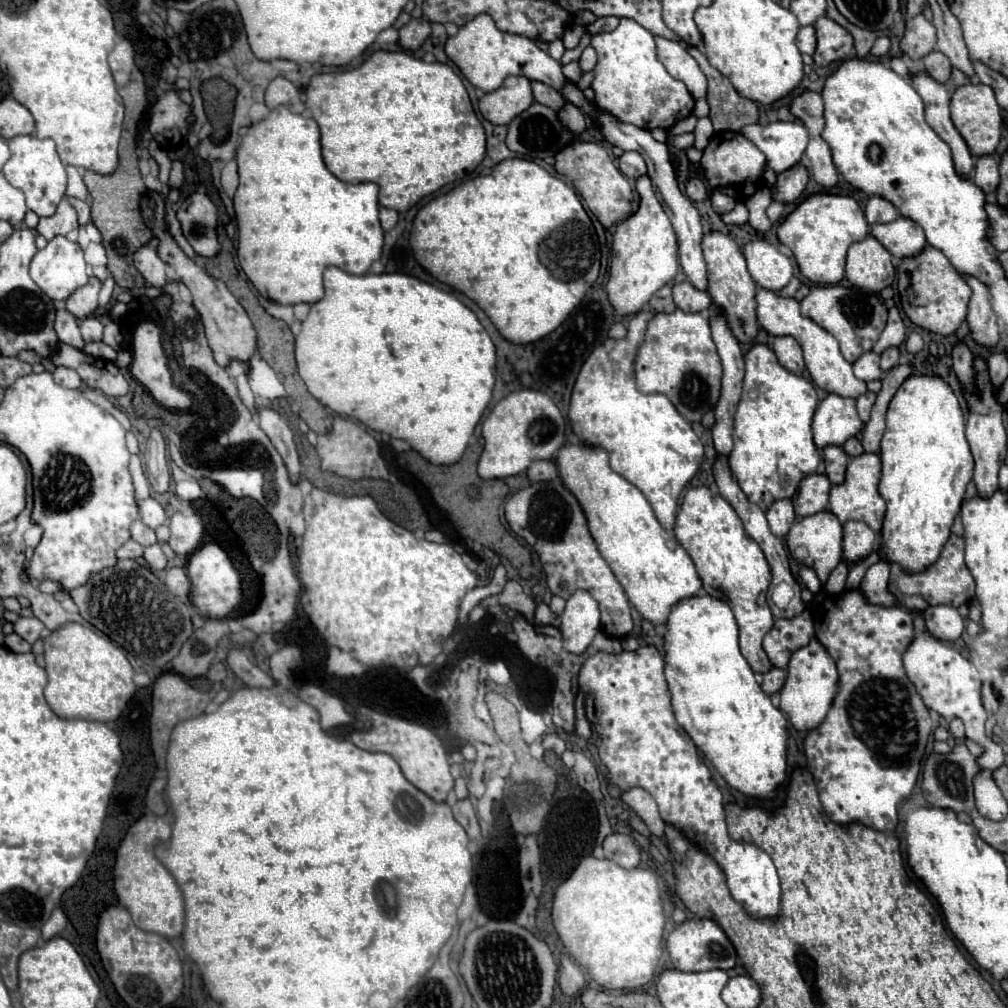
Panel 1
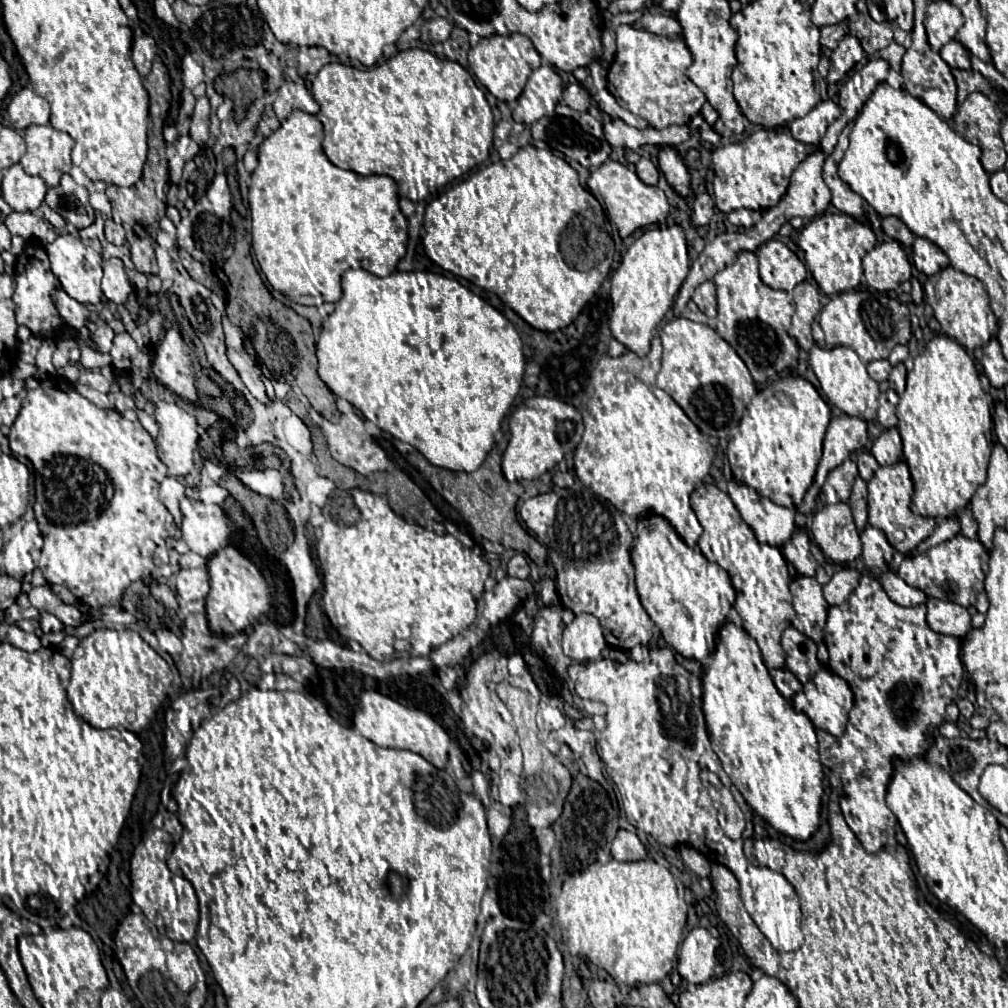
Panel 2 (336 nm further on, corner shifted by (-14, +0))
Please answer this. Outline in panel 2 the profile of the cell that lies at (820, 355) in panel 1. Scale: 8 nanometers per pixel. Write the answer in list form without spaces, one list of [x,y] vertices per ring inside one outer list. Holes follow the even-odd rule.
[[[818,345],[810,351],[810,365],[820,381],[820,387],[826,395],[826,399],[838,407],[842,413],[858,417],[862,421],[874,421],[878,411],[878,385],[870,379],[866,365],[860,361],[860,357],[848,349],[848,347],[836,347],[836,349],[820,349]]]

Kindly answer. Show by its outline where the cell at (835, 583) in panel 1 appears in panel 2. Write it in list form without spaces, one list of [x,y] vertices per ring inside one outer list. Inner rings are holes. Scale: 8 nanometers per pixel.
[[[854,569],[836,571],[832,579],[824,585],[824,599],[828,601],[828,605],[844,603],[854,591],[854,587],[858,587],[858,581],[860,581],[860,573]]]

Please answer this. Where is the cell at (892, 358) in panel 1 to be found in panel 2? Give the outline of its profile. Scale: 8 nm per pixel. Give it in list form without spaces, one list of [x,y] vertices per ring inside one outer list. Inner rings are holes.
[[[900,363],[900,365],[896,365],[894,369],[892,369],[892,373],[890,373],[890,385],[892,385],[892,389],[898,393],[898,395],[902,395],[902,391],[904,391],[904,385],[906,385],[906,367]]]

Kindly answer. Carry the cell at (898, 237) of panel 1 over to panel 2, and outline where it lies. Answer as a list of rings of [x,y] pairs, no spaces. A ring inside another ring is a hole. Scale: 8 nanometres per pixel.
[[[918,237],[914,241],[914,265],[920,273],[930,277],[948,267],[948,257],[934,243]]]

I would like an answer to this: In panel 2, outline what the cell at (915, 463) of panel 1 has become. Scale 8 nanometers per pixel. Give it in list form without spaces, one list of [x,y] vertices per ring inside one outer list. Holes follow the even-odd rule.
[[[936,334],[926,343],[924,351],[914,357],[914,367],[907,373],[906,391],[896,405],[896,417],[904,443],[904,459],[914,481],[912,509],[916,515],[934,519],[952,517],[968,505],[974,489],[986,481],[986,469],[992,451],[986,433],[992,429],[992,414],[984,396],[976,365],[958,341],[945,334]]]

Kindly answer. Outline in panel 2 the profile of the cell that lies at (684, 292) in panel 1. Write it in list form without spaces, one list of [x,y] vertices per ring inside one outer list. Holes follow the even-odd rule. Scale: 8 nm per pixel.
[[[702,283],[694,291],[692,301],[698,305],[698,309],[702,313],[706,313],[708,317],[716,317],[716,287],[714,287],[714,283]]]

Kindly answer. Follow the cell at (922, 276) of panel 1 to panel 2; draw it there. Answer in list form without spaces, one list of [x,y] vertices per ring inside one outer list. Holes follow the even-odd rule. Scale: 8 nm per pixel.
[[[946,267],[944,271],[929,277],[923,288],[925,301],[934,309],[934,317],[938,319],[942,331],[952,339],[956,339],[966,351],[984,347],[992,339],[992,335],[996,335],[998,319],[994,317],[994,327],[992,327],[990,299],[982,281],[964,275],[960,271],[954,271],[952,267]]]

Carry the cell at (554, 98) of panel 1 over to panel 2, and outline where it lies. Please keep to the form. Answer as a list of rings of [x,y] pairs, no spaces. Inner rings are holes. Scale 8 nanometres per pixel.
[[[580,83],[568,85],[568,87],[564,89],[562,99],[564,99],[564,103],[566,103],[568,107],[572,107],[572,109],[576,109],[576,111],[588,111],[588,109],[592,107],[592,105],[590,105],[590,99],[588,99],[588,95],[586,95],[586,91],[584,91],[584,87],[582,87]]]

